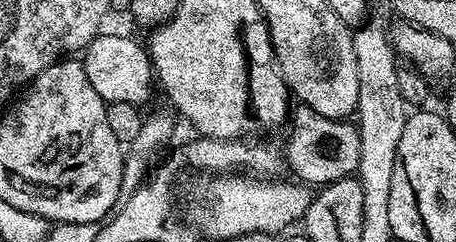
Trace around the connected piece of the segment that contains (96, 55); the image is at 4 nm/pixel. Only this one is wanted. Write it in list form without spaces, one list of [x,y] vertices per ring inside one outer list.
[[[103,31],[92,39],[80,57],[84,71],[88,75],[88,83],[96,90],[96,95],[107,103],[132,103],[139,107],[156,93],[154,67],[150,63],[147,46],[130,37],[121,37],[118,33]]]

